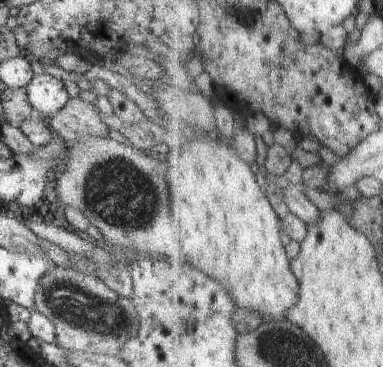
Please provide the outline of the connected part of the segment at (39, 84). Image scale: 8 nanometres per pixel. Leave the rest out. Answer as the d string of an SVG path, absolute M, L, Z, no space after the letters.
M48 73L33 77L25 88L30 106L46 121L69 99L65 83Z

